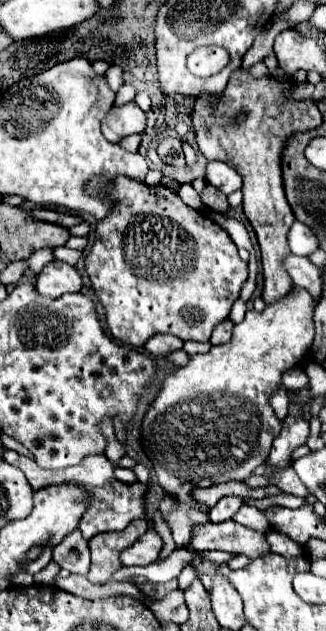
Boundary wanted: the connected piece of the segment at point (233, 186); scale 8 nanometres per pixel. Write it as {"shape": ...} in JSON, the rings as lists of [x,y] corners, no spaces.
{"shape":[[[208,162],[206,182],[210,182],[212,186],[216,186],[224,194],[236,192],[242,186],[242,178],[234,172],[234,168],[230,168],[224,162]]]}

